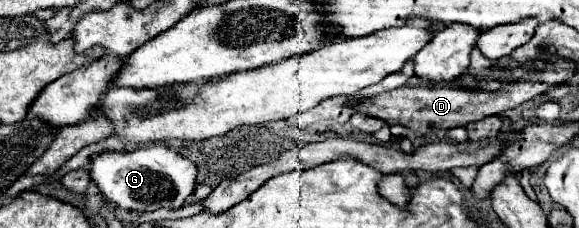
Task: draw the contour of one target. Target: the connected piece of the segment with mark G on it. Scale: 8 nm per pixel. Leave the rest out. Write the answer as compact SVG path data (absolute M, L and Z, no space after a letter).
M148 145L134 151L102 151L90 157L90 179L100 193L132 211L154 211L160 207L178 209L196 187L196 165L164 145Z

